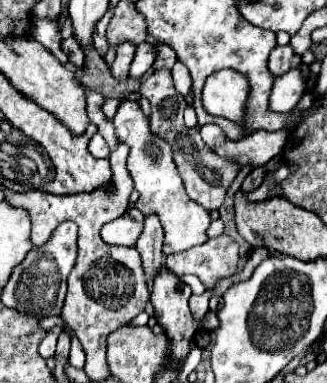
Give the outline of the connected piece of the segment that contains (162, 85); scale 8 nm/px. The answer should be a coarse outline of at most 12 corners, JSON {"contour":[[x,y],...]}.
{"contour":[[171,70],[141,84],[151,130],[173,146],[187,194],[223,204],[239,168],[183,122]]}

